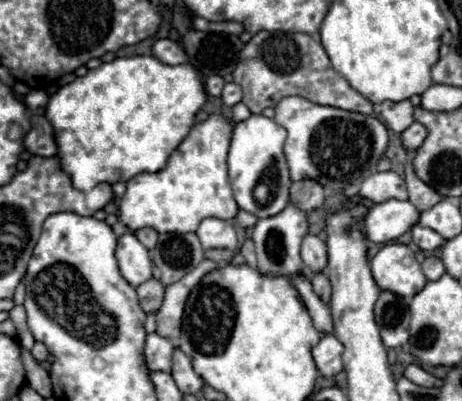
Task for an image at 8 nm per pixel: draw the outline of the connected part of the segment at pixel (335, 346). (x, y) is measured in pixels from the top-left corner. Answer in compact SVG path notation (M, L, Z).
M334 334L322 336L318 346L312 348L312 356L316 362L316 368L322 376L334 376L342 372L342 350L344 346Z

